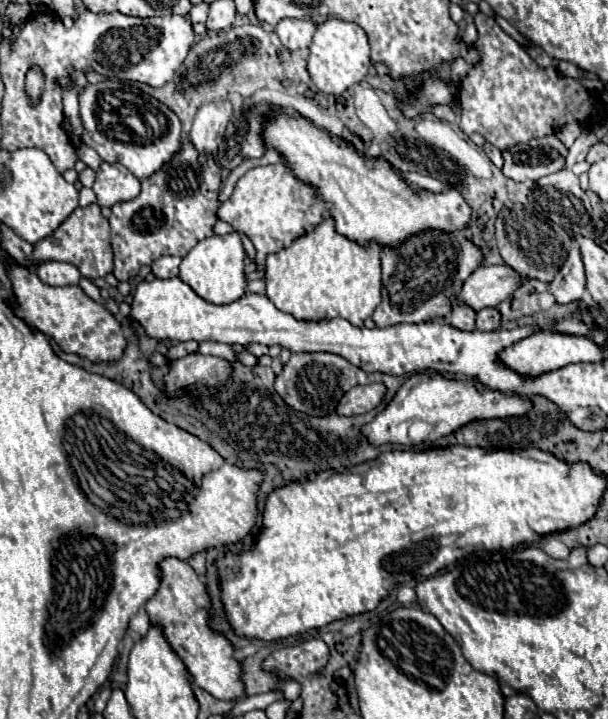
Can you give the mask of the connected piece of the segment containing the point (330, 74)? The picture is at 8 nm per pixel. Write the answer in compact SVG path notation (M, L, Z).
M327 20L317 26L311 42L311 54L307 60L307 72L313 84L325 94L343 94L349 86L365 80L369 70L369 40L357 24L345 24L343 20Z

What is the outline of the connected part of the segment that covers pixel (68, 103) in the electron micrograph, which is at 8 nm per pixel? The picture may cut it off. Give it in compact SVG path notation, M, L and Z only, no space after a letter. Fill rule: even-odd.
M73 72L73 76L77 78L77 82L63 94L63 114L69 118L69 122L73 124L73 130L77 136L81 136L81 120L79 120L79 90L83 88L83 84L87 84L85 76L81 72Z

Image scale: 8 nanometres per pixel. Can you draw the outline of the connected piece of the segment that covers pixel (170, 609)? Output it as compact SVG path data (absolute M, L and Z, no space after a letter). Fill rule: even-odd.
M165 558L159 562L159 590L145 604L151 624L163 630L165 640L173 652L183 660L191 684L207 690L211 696L221 700L239 700L241 696L241 662L233 658L233 646L221 634L215 634L209 626L209 594L201 578L193 568L179 558Z

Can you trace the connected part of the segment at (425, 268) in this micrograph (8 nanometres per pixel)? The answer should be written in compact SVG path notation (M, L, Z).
M421 232L399 248L381 248L383 266L383 302L373 312L373 322L379 328L401 322L445 320L451 316L451 302L455 300L467 276L481 266L483 254L469 242L465 232Z

